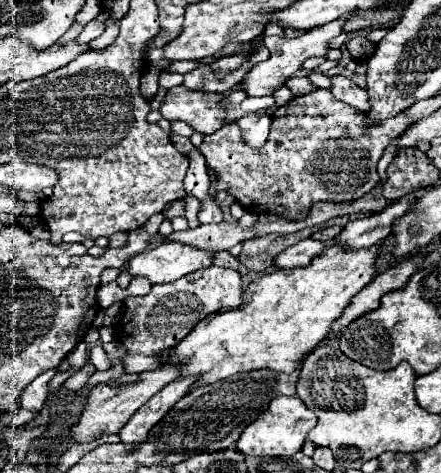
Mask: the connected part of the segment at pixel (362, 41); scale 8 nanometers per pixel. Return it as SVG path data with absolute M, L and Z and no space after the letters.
M354 36L348 44L346 44L350 56L354 62L362 62L362 60L368 60L374 50L376 50L376 44L370 42L366 36Z

